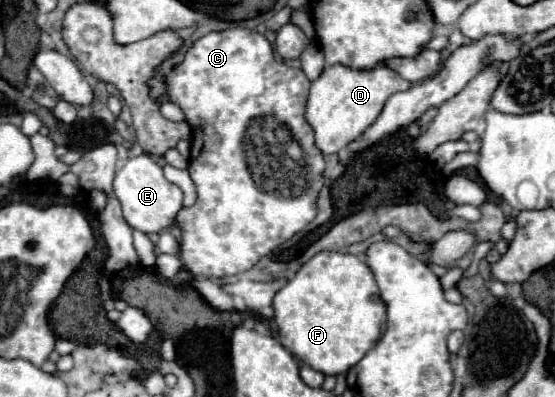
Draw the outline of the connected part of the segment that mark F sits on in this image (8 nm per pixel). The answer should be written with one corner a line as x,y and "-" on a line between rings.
319,252
273,298
279,342
325,376
345,374
379,340
387,312
371,268
353,254

